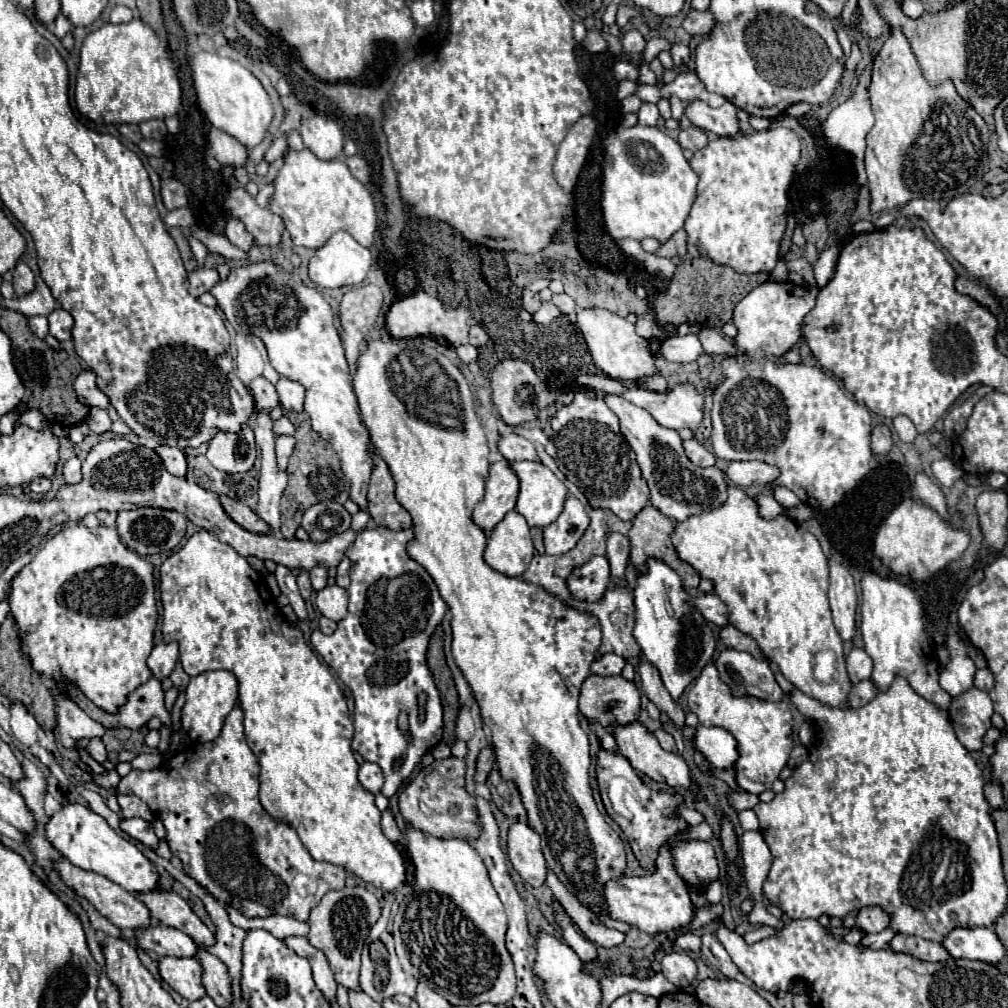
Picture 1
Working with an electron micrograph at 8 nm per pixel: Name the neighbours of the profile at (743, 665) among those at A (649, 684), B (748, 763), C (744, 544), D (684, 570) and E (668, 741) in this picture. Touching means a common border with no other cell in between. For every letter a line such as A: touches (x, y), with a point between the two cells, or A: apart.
A: apart
B: touches (742, 694)
C: touches (770, 663)
D: apart
E: apart

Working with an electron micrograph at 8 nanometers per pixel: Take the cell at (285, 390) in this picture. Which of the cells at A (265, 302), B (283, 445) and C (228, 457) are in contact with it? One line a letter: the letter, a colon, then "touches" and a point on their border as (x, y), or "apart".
A: touches (301, 384)
B: apart
C: apart

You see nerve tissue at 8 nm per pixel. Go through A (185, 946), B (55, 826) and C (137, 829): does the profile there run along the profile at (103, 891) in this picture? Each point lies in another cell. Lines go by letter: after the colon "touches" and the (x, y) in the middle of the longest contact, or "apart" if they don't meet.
A: touches (144, 928)
B: touches (100, 874)
C: apart

